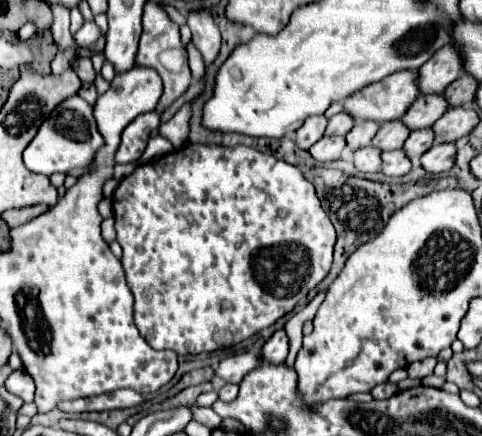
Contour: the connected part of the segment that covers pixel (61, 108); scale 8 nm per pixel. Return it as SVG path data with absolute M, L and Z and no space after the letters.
M71 95L63 99L51 115L39 125L37 135L23 151L25 167L33 173L51 175L51 173L67 173L71 169L85 169L91 161L95 151L103 145L103 137L97 131L93 119L93 107L79 95Z

